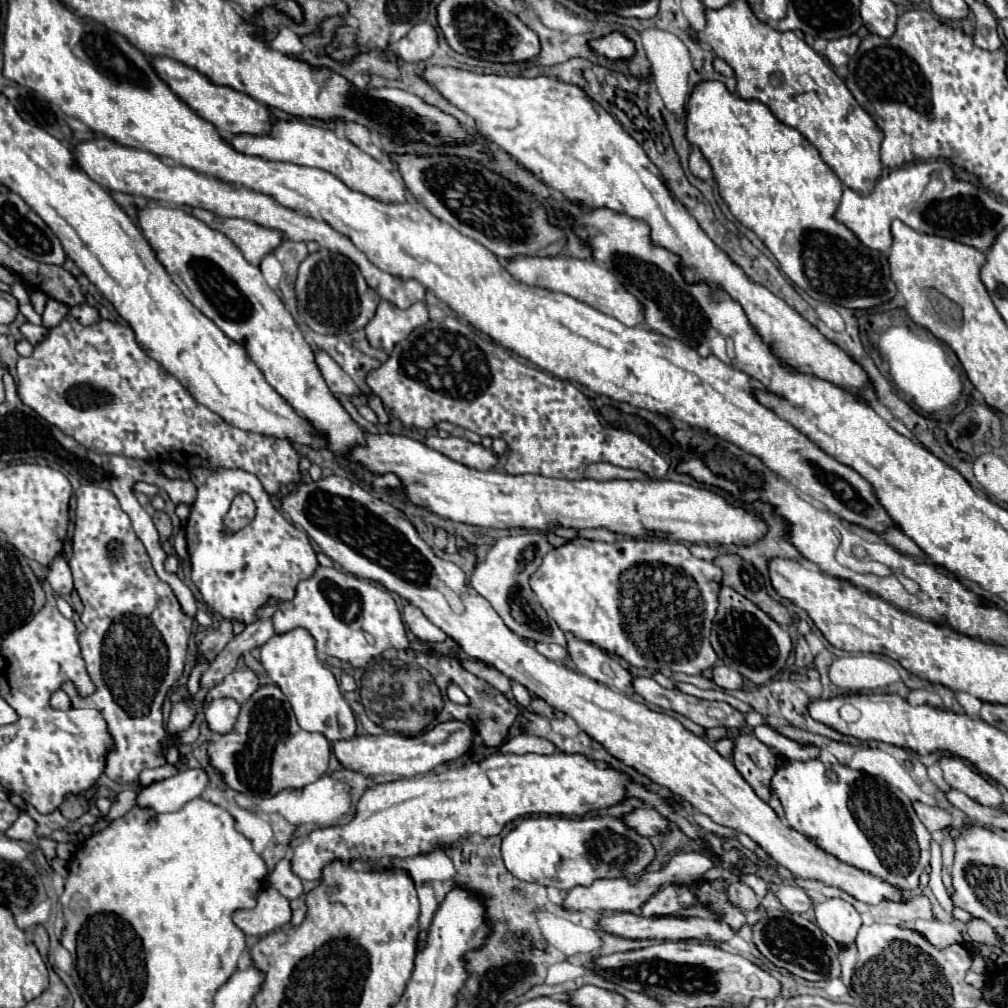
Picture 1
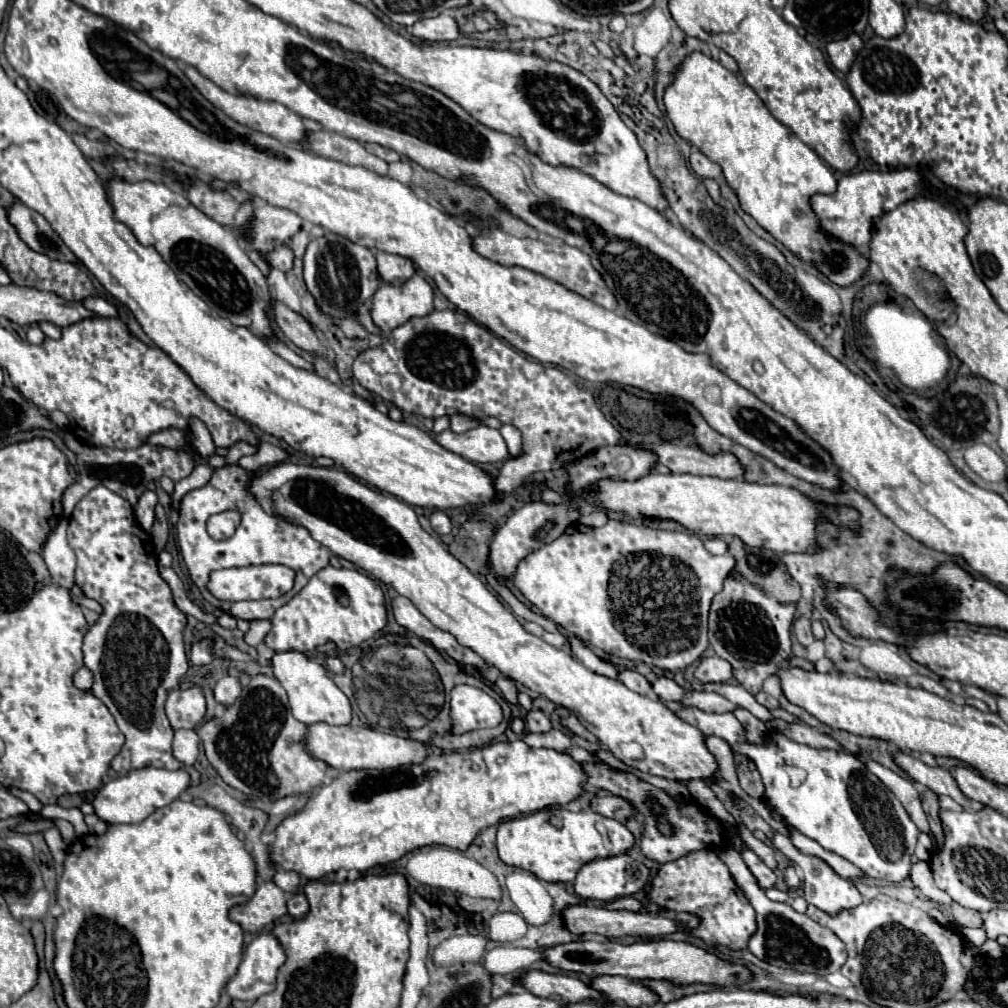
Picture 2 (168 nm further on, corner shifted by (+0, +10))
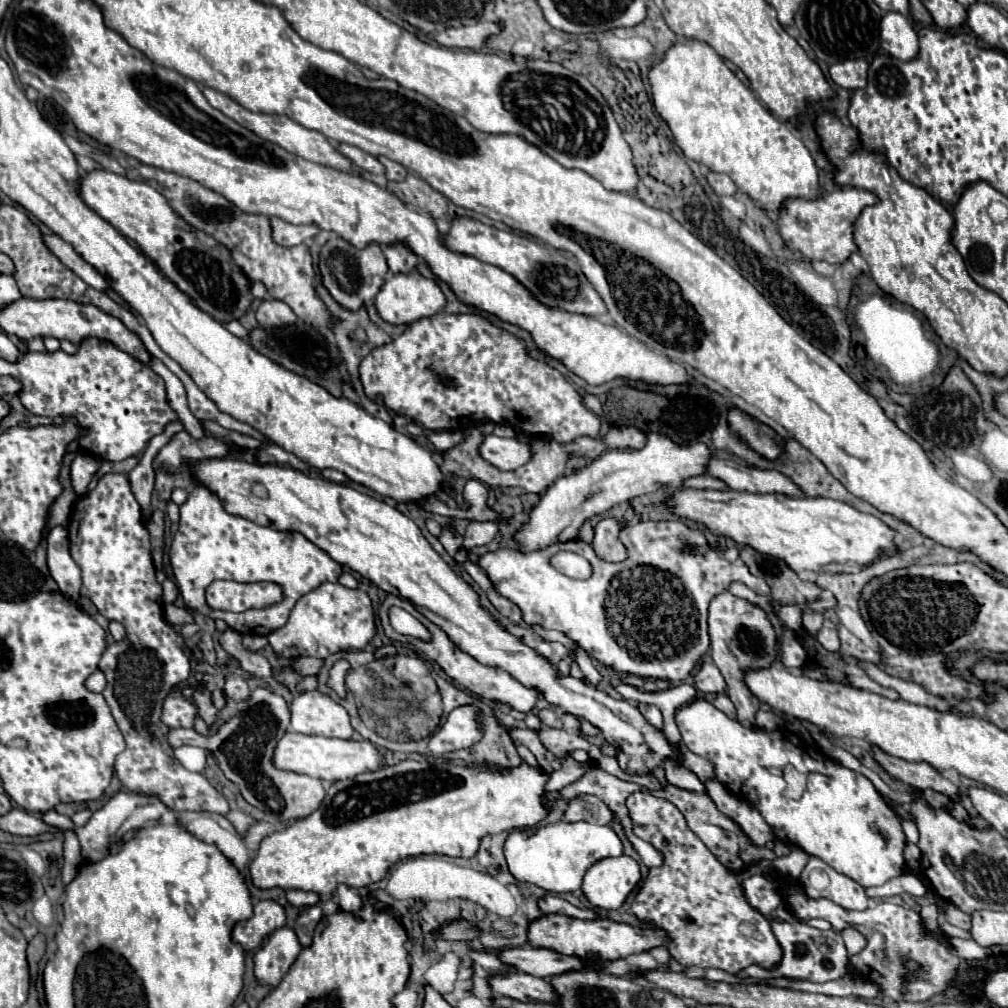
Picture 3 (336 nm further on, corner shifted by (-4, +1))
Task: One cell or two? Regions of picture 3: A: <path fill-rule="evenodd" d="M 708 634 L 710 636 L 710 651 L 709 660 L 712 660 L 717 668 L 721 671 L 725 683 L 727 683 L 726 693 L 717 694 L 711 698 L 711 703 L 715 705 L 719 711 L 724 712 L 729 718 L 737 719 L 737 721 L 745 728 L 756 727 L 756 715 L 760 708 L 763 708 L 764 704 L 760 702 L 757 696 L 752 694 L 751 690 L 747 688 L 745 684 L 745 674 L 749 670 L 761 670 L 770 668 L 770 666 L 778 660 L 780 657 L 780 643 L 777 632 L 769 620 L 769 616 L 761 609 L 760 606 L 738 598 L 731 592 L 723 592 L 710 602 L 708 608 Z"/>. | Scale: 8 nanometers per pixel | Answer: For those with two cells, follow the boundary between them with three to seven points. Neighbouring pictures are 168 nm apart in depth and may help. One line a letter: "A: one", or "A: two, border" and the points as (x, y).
A: two, border (726, 693), (732, 701), (736, 718)

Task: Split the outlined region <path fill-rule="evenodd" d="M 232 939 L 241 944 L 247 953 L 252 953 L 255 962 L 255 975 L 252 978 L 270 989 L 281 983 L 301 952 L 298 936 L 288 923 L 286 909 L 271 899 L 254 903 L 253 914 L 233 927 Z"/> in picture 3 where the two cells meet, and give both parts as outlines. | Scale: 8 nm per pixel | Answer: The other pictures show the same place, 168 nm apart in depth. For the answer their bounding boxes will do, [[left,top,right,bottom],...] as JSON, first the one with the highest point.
[[232,900,289,953],[251,925,300,988]]

